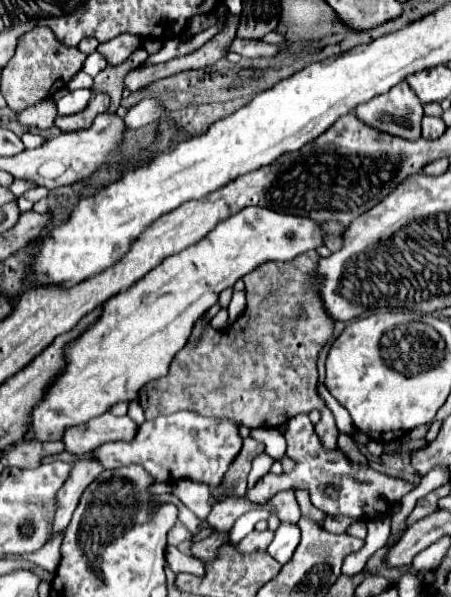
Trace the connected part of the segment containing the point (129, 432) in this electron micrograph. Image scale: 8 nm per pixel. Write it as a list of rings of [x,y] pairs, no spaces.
[[[106,412],[102,416],[88,420],[86,424],[68,428],[62,442],[66,444],[68,452],[82,456],[94,452],[98,446],[106,442],[116,442],[116,440],[128,442],[136,436],[136,432],[138,432],[138,424],[130,416],[118,418]]]

